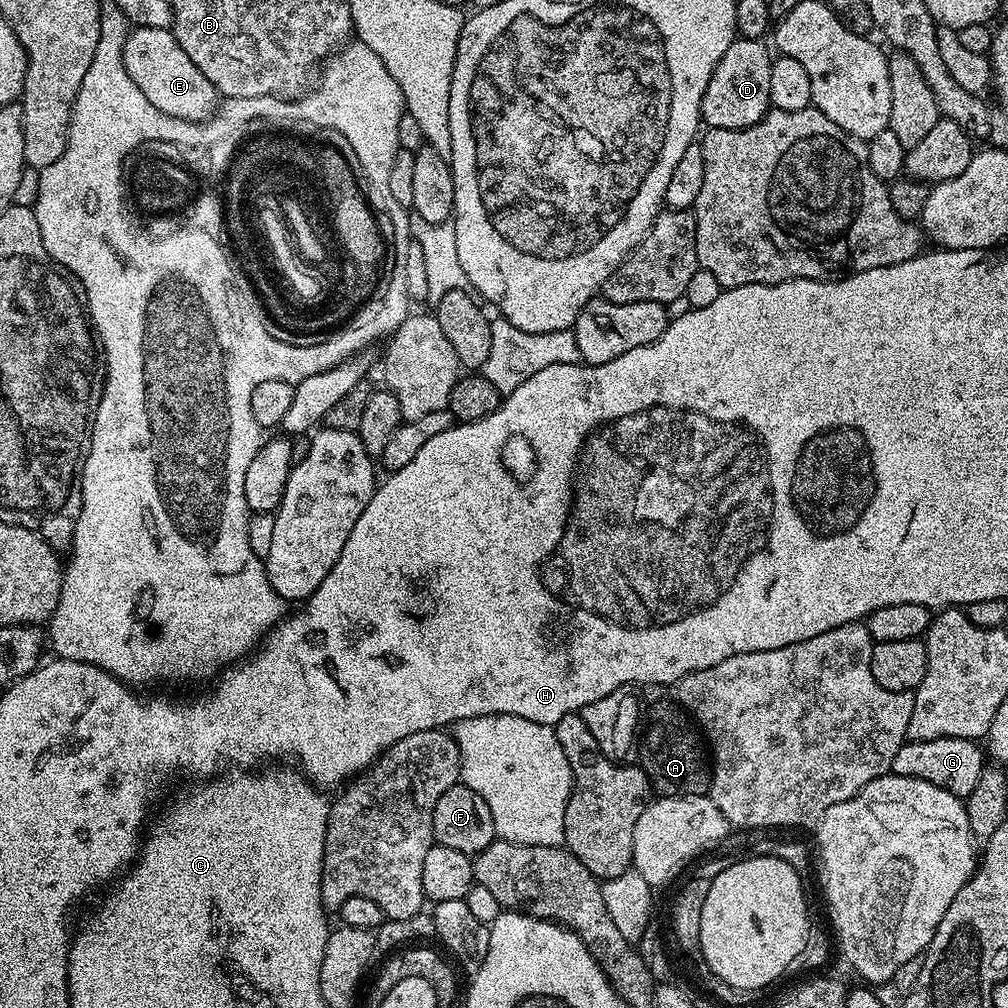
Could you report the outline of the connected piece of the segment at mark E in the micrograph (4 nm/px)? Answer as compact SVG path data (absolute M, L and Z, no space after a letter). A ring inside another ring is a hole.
M133 27L124 44L124 65L134 78L134 86L150 98L150 106L162 110L162 114L179 120L205 121L216 111L218 93L216 88L194 66L190 54L182 50L175 31L167 28Z

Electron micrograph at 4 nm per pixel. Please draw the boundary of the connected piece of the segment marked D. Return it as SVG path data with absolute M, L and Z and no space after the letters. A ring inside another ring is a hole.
M737 38L733 40L732 45L730 46L730 50L726 50L726 54L722 54L722 58L718 62L718 66L714 66L714 74L710 74L710 82L706 82L706 94L702 94L702 106L700 107L700 119L701 121L703 121L705 125L707 125L708 128L721 128L722 130L742 130L746 126L754 126L755 124L757 124L757 122L759 122L760 119L762 119L764 115L767 114L768 109L773 107L771 102L771 96L770 96L770 74L771 74L771 66L773 63L774 56L773 53L770 51L770 48L769 48L770 53L768 53L768 48L766 45L767 43L765 43L764 40L746 40L743 38Z

